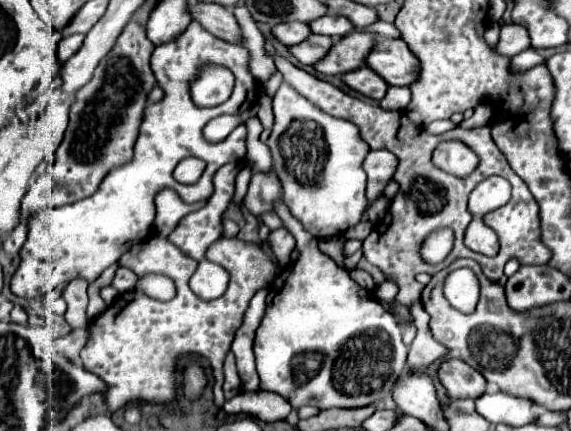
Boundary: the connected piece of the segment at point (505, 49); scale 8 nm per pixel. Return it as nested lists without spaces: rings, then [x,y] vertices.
[[[509,24],[509,26],[503,26],[501,28],[501,36],[499,36],[499,42],[497,46],[493,48],[493,52],[505,56],[505,58],[511,58],[523,50],[529,48],[529,34],[525,34],[525,28],[519,26],[519,24]]]

